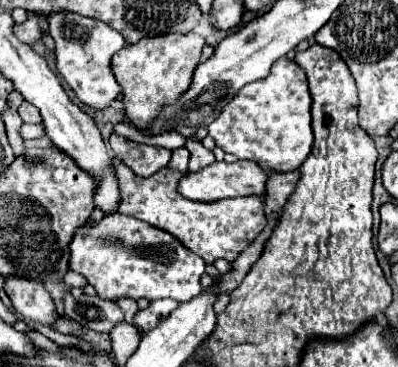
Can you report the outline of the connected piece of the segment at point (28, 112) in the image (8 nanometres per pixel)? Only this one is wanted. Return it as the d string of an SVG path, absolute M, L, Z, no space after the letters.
M22 102L20 108L18 108L18 112L20 112L20 118L22 118L24 122L30 122L30 124L40 124L40 122L42 122L38 110L36 110L32 104L28 104L28 102Z

